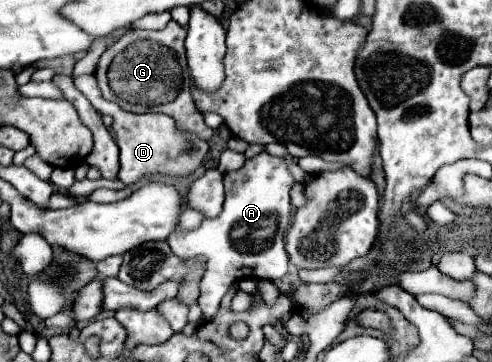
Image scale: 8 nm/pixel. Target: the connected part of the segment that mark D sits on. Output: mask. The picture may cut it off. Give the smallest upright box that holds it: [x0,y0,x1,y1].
[75,76,209,186]

